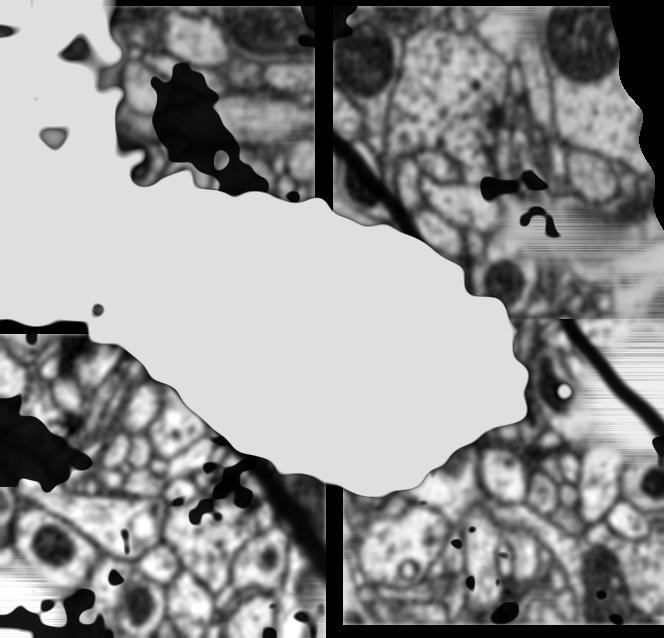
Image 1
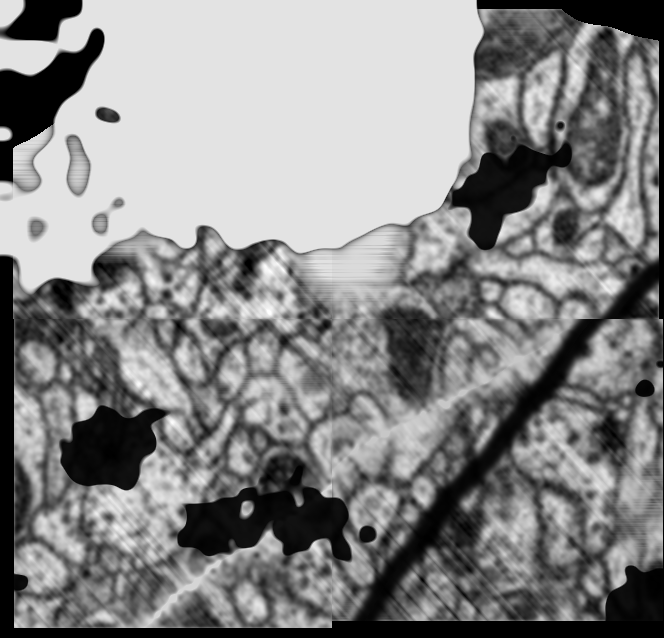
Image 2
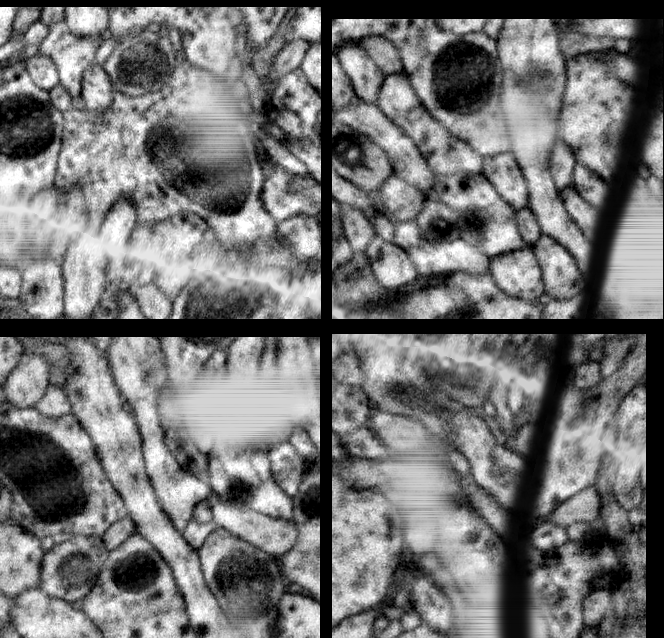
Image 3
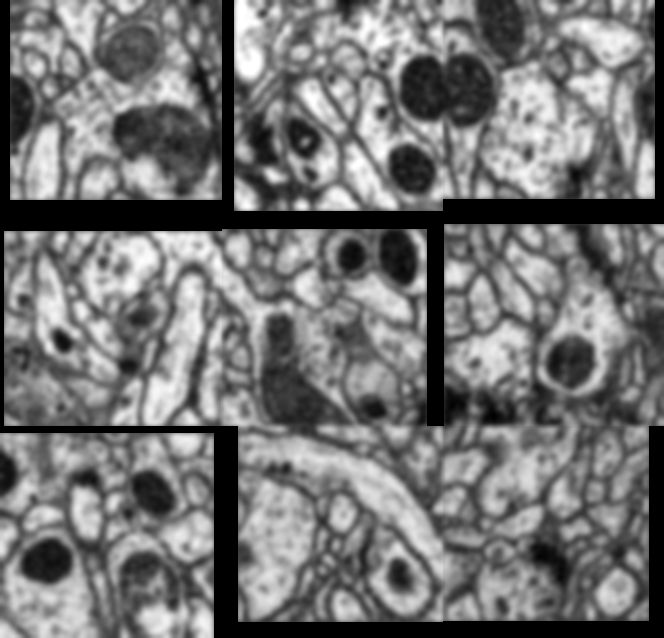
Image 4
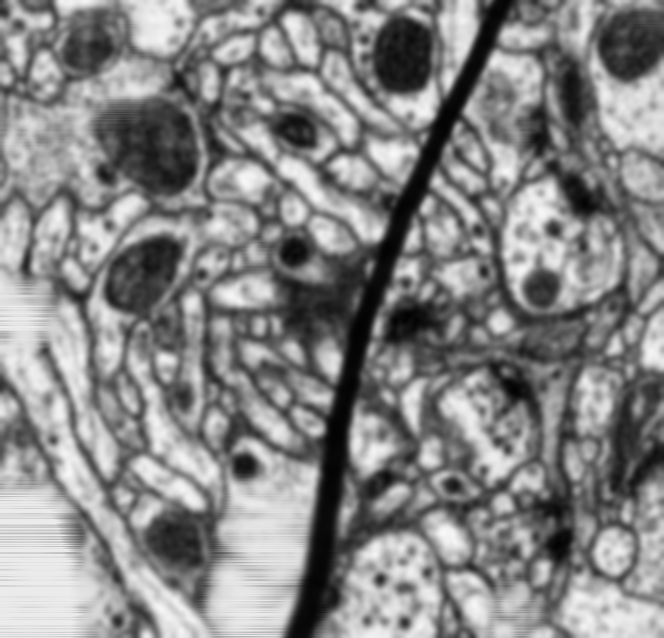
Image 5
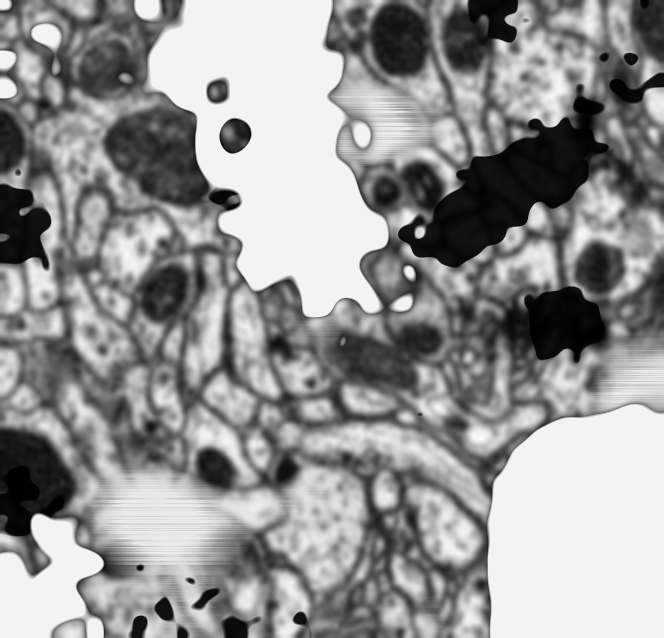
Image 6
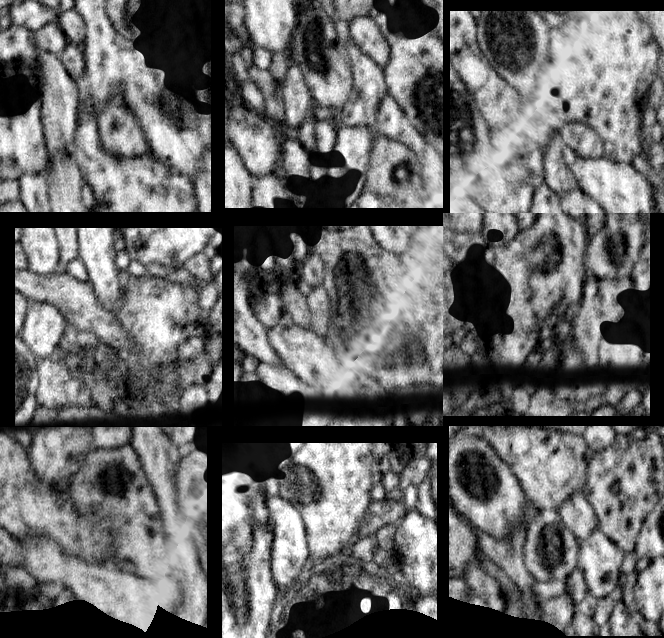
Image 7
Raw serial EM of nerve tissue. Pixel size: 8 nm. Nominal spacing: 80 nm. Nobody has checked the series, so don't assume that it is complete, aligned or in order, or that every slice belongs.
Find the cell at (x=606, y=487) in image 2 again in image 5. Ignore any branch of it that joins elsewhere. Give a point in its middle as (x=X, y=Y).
(x=99, y=233)

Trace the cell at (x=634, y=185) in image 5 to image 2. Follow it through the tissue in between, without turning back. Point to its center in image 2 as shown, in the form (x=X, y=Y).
(x=37, y=360)

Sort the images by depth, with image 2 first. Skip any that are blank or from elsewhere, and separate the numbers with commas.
2, 7, 1, 4, 6, 3, 5

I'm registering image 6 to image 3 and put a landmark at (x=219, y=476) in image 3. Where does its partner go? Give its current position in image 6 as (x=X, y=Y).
(x=195, y=453)

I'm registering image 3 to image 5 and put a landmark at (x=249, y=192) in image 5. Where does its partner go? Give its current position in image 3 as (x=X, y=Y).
(x=309, y=207)

